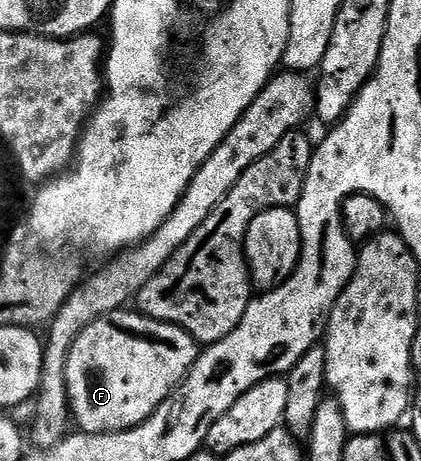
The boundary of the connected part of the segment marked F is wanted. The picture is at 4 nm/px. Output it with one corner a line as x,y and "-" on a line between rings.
117,311
90,323
66,363
71,416
85,433
120,433
147,421
188,376
202,349
179,325
155,321
139,311

